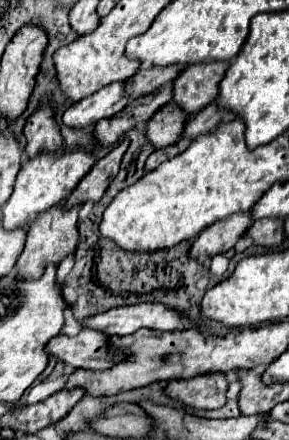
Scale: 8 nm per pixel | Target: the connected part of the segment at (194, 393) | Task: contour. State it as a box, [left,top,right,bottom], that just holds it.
[166,373,228,409]

